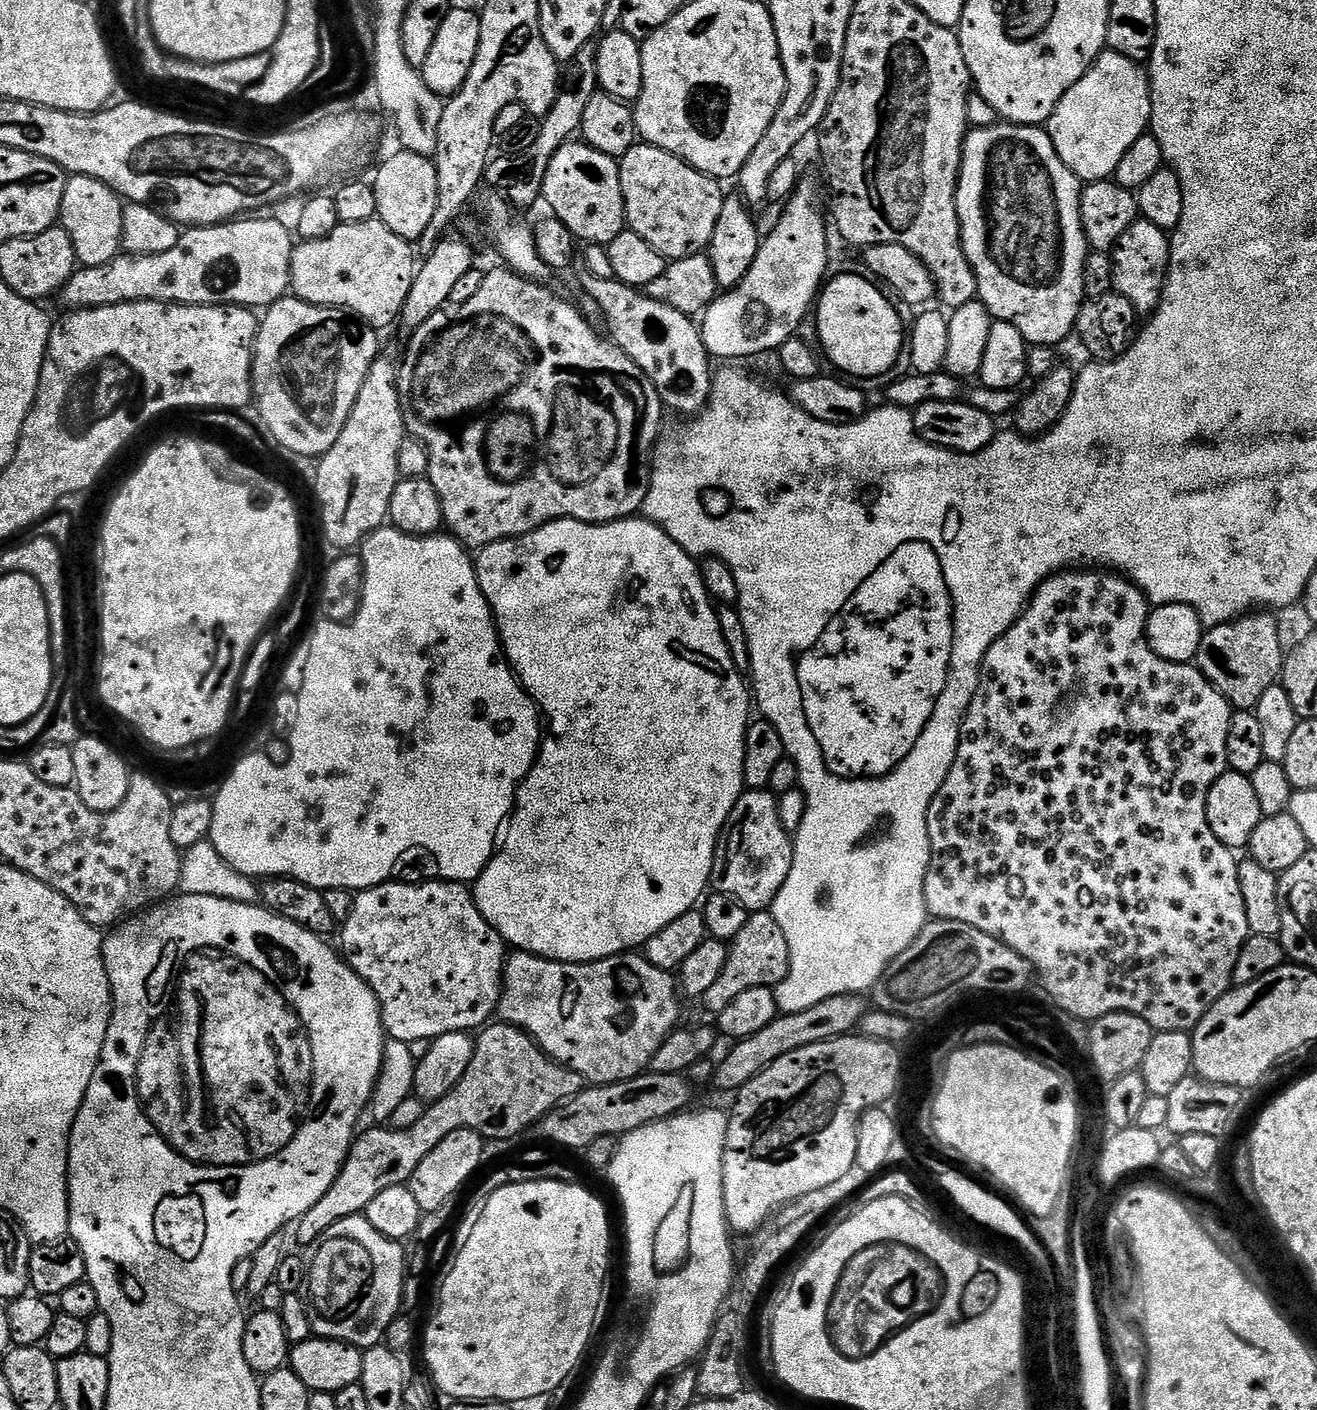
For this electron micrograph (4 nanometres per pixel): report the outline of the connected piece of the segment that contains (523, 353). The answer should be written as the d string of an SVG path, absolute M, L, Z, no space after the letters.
M507 266L499 267L494 269L493 272L490 272L490 270L484 272L482 286L478 286L478 294L474 294L474 298L470 298L470 302L462 302L461 304L449 303L447 306L438 309L430 318L426 318L426 322L422 322L422 326L415 328L411 335L409 335L412 337L408 340L408 349L404 352L404 361L401 359L398 364L398 387L400 389L400 407L404 410L404 427L423 445L428 454L426 478L434 486L434 490L440 499L442 514L444 515L443 523L446 525L447 531L469 549L479 550L485 544L492 544L496 540L510 540L514 536L527 536L535 528L549 524L551 520L580 520L584 524L608 524L612 520L635 517L644 507L645 489L642 487L642 476L640 480L640 463L644 459L645 463L649 459L650 453L655 449L658 439L662 434L660 419L666 415L666 409L660 403L660 395L654 390L650 378L644 376L643 370L615 342L611 339L603 340L592 329L591 322L570 301L563 300L558 293L544 288L548 286L545 286L543 283L527 280L526 277L519 276Z

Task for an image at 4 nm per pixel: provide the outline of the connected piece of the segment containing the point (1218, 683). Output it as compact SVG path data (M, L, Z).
M1253 610L1243 616L1237 616L1236 619L1220 624L1217 628L1207 629L1198 646L1195 667L1199 668L1203 676L1228 699L1233 709L1255 709L1262 694L1266 694L1266 690L1270 690L1270 686L1281 679L1286 648L1280 645L1280 628L1272 616L1275 615L1264 610Z

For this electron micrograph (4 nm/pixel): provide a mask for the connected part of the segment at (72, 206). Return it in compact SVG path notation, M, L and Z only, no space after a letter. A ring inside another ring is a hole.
M69 175L66 190L62 194L59 227L70 234L74 242L74 254L83 267L109 264L122 252L122 218L125 201L110 186L98 182L98 178Z

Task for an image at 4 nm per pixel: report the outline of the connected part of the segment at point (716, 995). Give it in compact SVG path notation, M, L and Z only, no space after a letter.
M771 911L751 913L746 926L742 926L742 930L738 930L736 937L728 944L726 966L722 966L722 974L710 985L710 990L706 990L702 1004L706 1011L719 1014L745 990L775 989L784 981L789 970L790 946L786 942L786 934L782 934L782 926L778 926Z

